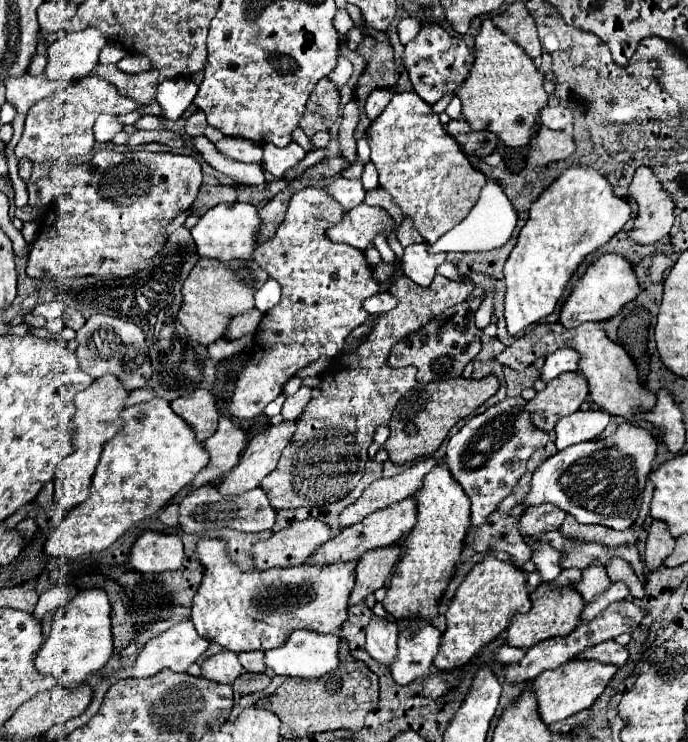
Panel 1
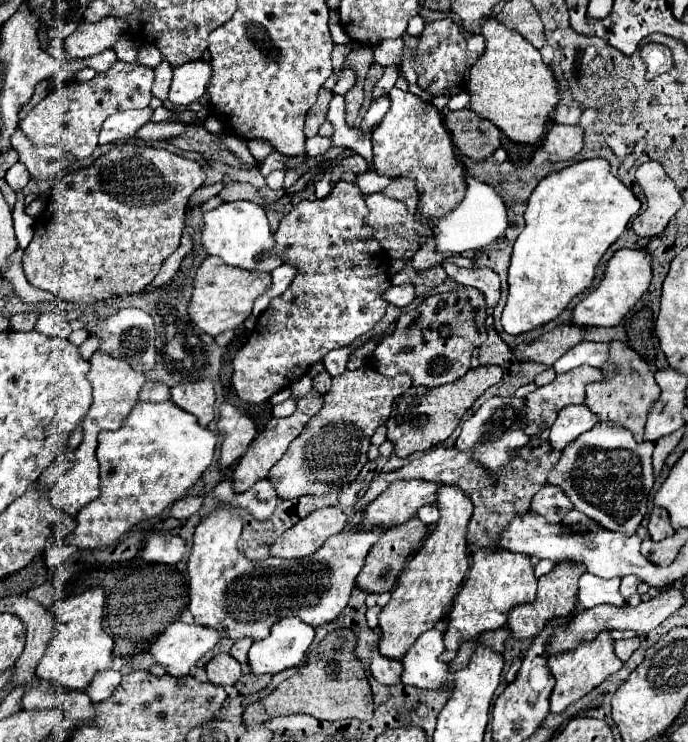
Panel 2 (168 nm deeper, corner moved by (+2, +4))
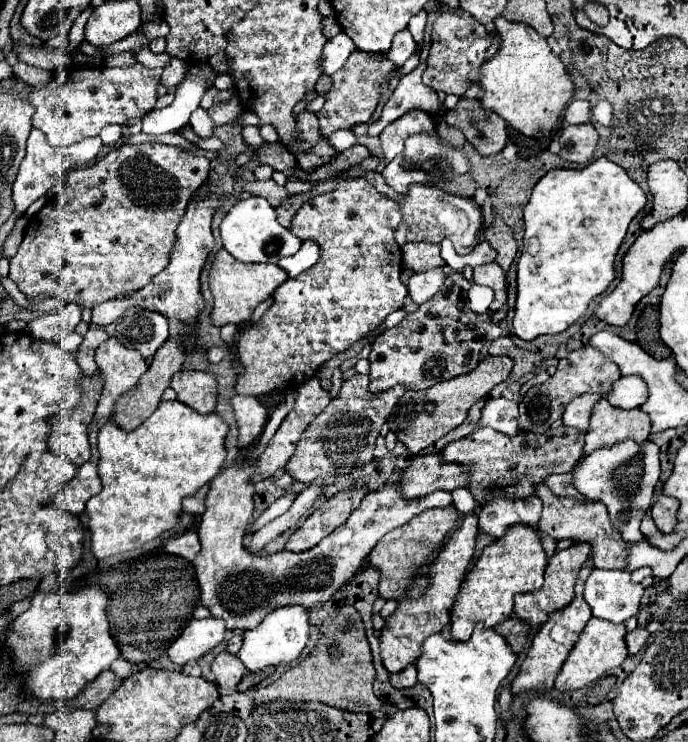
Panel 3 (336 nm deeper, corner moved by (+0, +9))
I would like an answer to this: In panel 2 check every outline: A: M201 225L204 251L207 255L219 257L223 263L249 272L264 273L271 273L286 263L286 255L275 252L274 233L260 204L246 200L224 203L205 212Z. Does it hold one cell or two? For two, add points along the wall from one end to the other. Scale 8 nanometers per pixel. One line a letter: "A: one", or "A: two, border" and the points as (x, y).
A: one

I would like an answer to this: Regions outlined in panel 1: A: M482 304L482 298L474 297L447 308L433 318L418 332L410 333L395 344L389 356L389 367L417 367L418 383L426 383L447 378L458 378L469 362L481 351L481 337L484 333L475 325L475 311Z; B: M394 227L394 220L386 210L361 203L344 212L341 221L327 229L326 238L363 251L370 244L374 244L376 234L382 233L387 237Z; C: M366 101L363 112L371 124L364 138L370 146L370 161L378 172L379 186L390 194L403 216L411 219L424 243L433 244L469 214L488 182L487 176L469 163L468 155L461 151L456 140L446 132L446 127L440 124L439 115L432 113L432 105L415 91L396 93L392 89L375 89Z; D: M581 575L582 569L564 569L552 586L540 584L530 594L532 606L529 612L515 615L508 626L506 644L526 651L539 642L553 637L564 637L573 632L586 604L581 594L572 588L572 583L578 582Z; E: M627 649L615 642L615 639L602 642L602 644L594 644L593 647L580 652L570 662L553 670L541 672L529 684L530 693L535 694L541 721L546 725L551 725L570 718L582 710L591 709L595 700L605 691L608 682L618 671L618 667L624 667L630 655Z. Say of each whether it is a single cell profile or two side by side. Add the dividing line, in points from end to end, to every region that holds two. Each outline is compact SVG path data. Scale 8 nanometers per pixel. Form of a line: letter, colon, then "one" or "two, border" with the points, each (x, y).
A: one
B: one
C: two, border (395, 92), (386, 106), (371, 121)
D: one
E: two, border (571, 659), (596, 659), (603, 663), (618, 666)

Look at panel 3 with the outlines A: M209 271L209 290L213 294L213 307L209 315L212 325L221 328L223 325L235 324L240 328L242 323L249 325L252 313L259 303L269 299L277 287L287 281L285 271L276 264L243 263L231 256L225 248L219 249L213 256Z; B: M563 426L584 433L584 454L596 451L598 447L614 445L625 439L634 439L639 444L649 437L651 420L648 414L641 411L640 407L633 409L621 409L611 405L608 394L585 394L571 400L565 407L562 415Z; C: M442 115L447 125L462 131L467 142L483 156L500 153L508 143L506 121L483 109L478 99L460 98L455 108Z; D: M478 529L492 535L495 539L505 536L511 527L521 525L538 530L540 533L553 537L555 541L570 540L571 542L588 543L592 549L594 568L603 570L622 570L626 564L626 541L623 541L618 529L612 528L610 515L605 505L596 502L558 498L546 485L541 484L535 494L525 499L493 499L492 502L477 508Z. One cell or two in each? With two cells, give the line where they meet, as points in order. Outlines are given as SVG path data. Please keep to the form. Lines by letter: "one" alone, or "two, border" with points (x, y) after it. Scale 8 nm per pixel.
A: one
B: two, border (600, 395), (592, 407), (588, 427), (584, 434)
C: one
D: two, border (533, 494), (542, 503), (538, 529)

